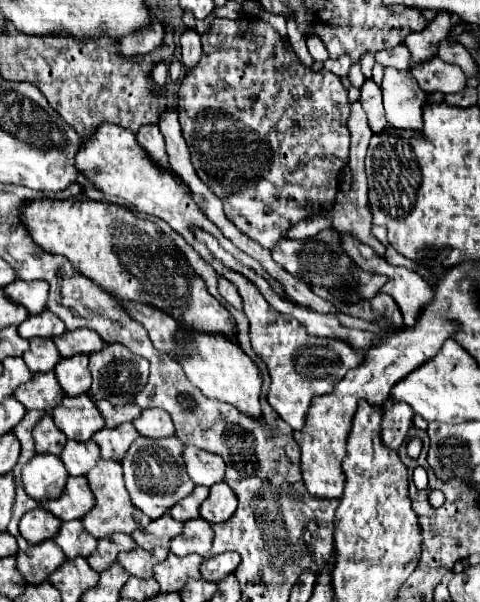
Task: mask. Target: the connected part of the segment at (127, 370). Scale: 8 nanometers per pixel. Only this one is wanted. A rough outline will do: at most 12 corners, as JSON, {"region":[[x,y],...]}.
{"region":[[121,343],[89,355],[91,397],[133,403],[149,361]]}

